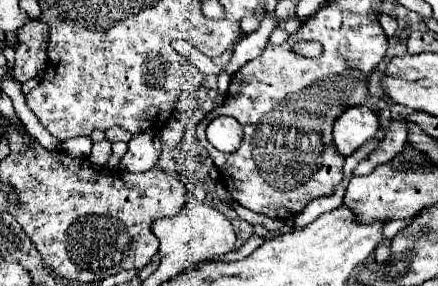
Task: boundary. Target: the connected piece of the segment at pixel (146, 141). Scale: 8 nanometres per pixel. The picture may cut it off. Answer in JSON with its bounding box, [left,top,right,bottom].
[120,131,160,171]

